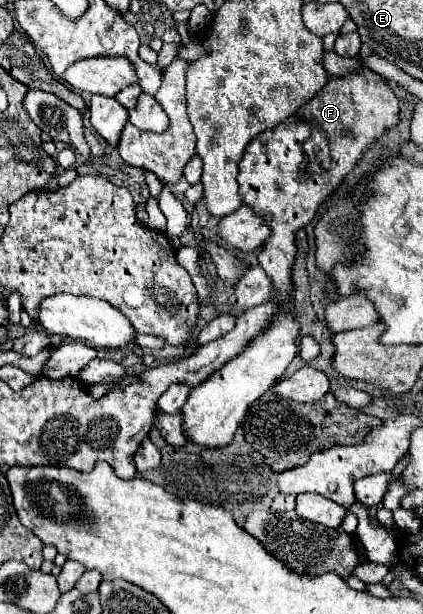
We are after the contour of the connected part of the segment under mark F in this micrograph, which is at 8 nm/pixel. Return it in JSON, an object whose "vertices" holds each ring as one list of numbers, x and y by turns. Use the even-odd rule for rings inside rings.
{"vertices":[[364,68,358,74,348,74,344,78,330,78,326,88,320,90,320,94,316,94,316,98,306,102,296,114,292,114,288,120,284,120,276,128,264,130,262,134,258,134,248,144,246,154,240,160,240,174,238,174,240,196,242,196,244,204,248,204,256,210,256,214,272,216,272,220,270,220,272,236,262,246,262,252,258,254,258,262,268,272,274,286,278,288,278,294,272,300,278,302,280,306,284,304,286,294,292,286,290,266,294,264,294,254,296,254,294,232,304,228,316,216,320,204,342,184,346,174,352,172,356,162,362,158,364,150,370,148,378,138,384,136,384,132,394,128,398,122,400,122,400,104,398,104,398,98,394,96,392,88,376,72],[290,154,302,154,302,158,306,156,306,160,308,160,306,172,292,172,292,170,298,170,298,166,294,166,294,164,290,166]]}

